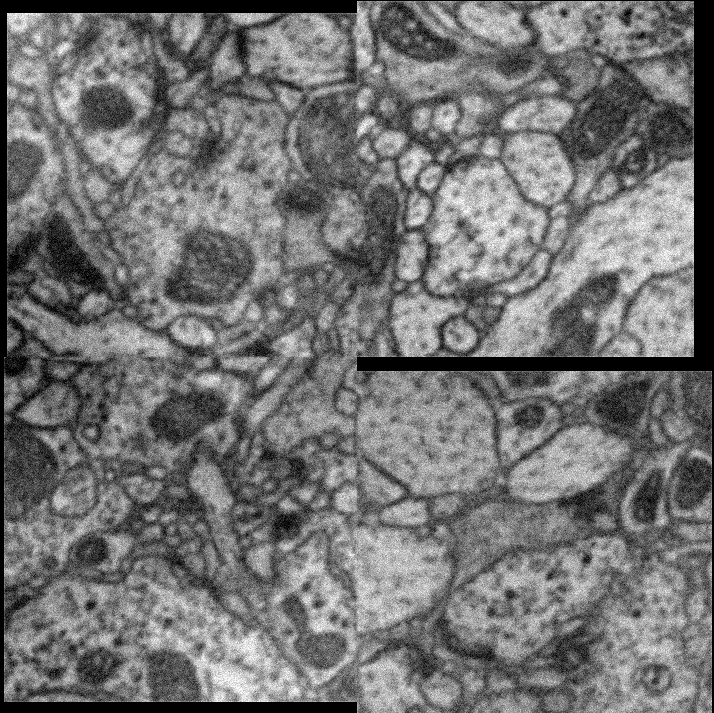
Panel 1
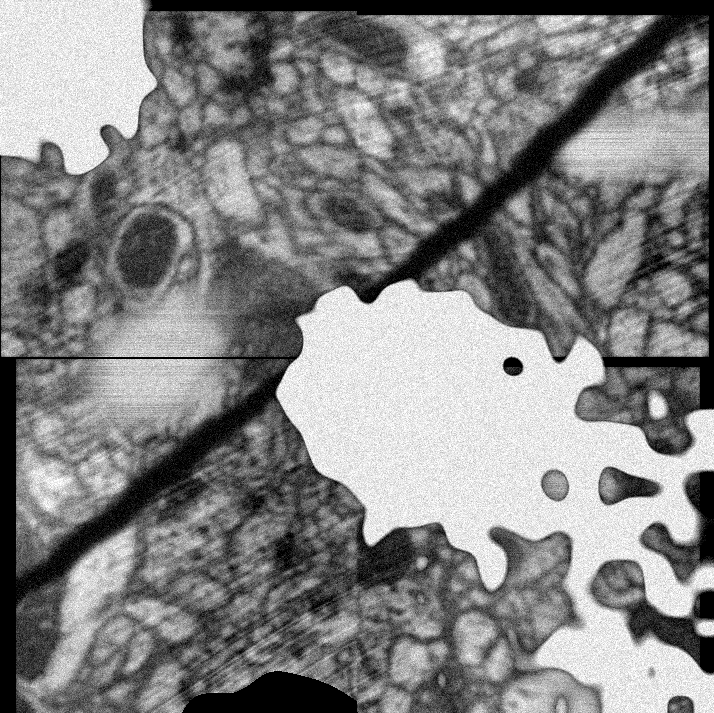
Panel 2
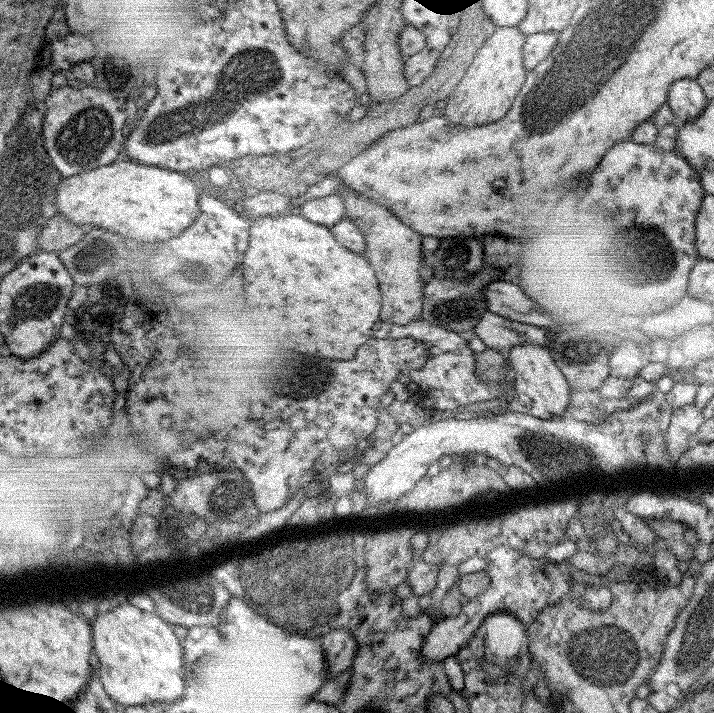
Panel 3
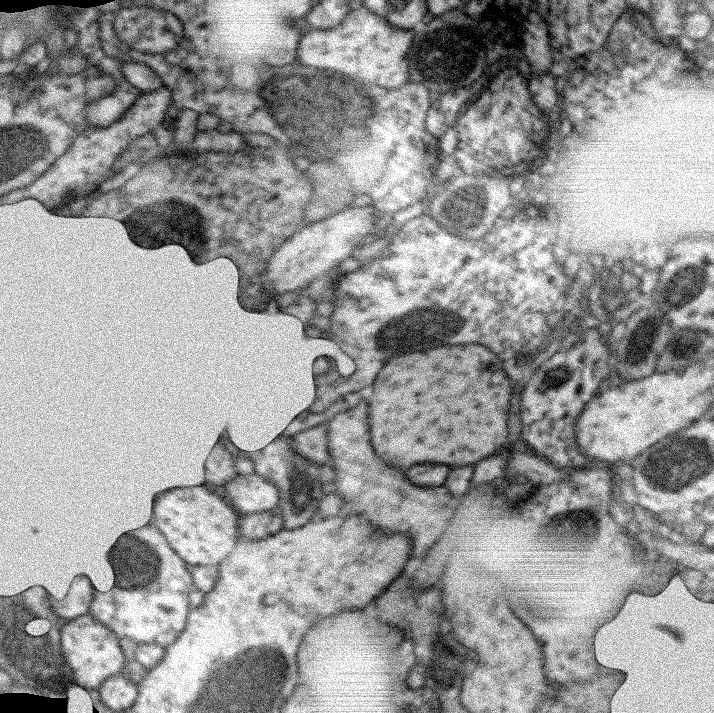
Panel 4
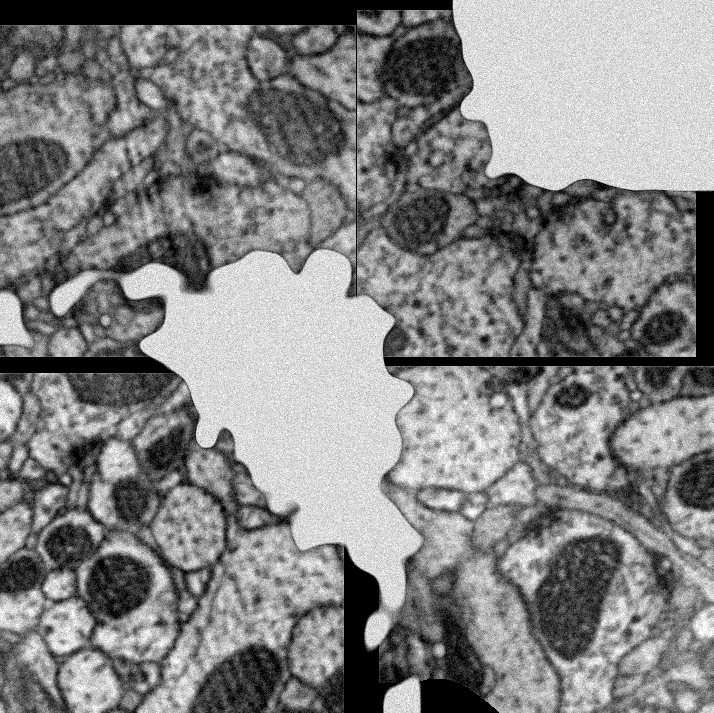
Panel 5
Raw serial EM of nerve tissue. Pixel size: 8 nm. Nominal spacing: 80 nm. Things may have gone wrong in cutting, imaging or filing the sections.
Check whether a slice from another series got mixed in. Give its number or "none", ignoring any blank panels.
2

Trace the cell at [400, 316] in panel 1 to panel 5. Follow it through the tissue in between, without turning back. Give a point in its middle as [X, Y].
[88, 686]

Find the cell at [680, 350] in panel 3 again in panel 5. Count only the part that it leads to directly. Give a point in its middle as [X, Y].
[46, 503]

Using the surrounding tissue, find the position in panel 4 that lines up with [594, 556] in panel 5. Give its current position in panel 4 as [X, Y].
[571, 531]

